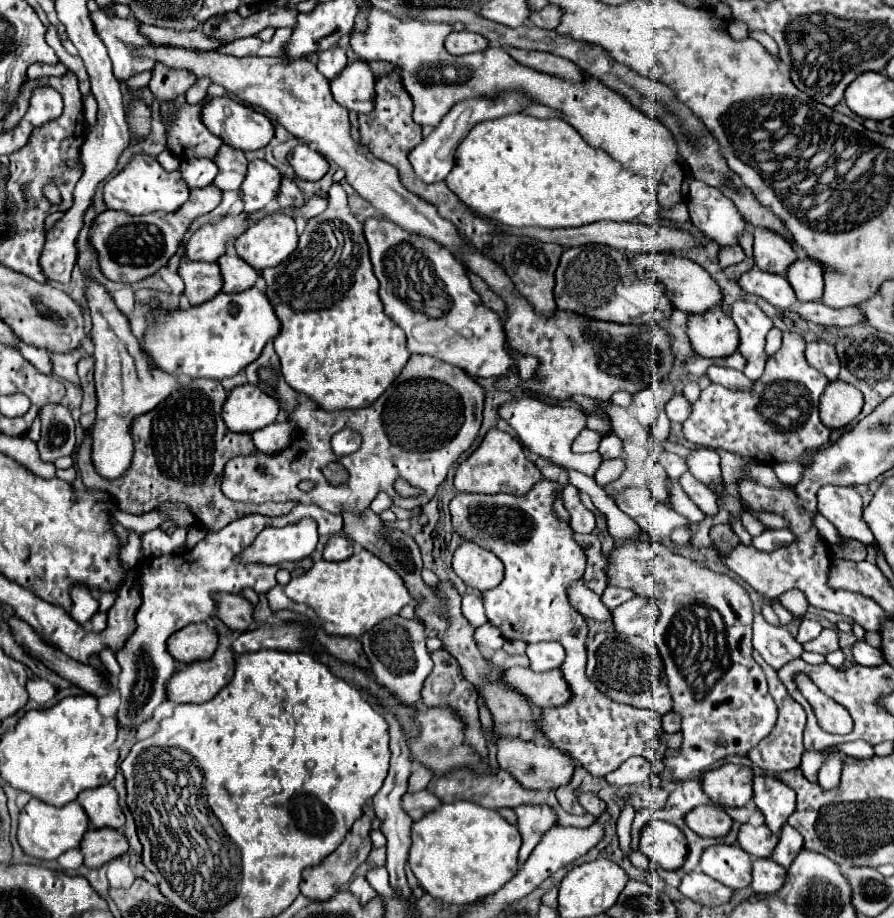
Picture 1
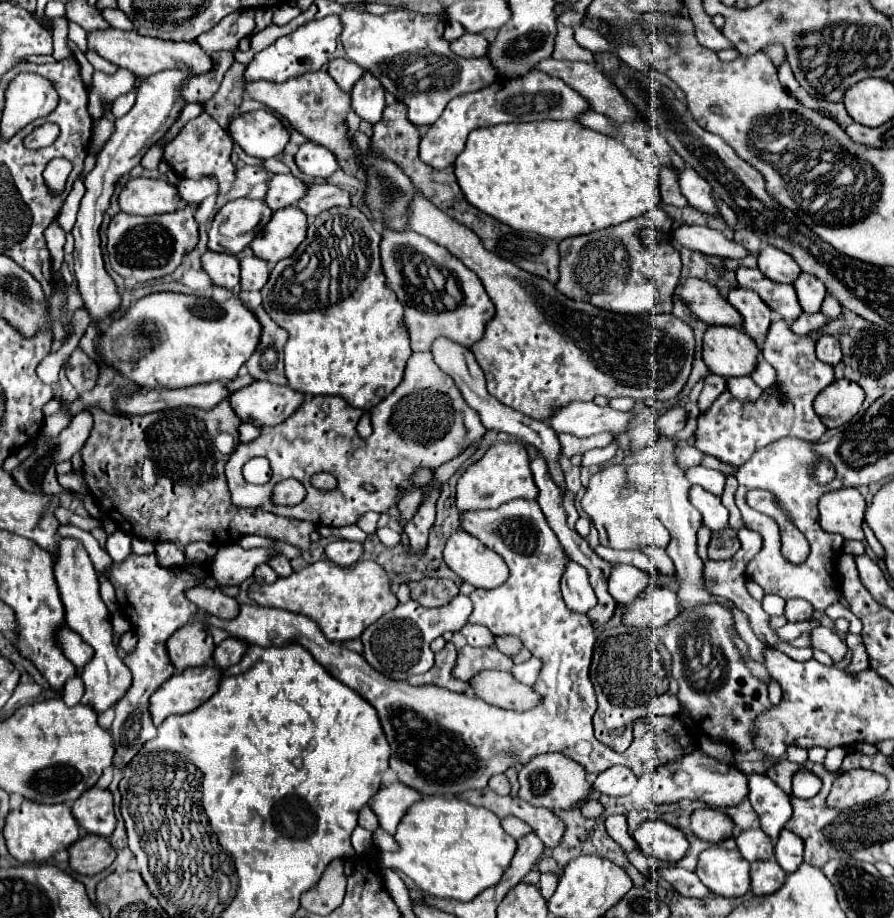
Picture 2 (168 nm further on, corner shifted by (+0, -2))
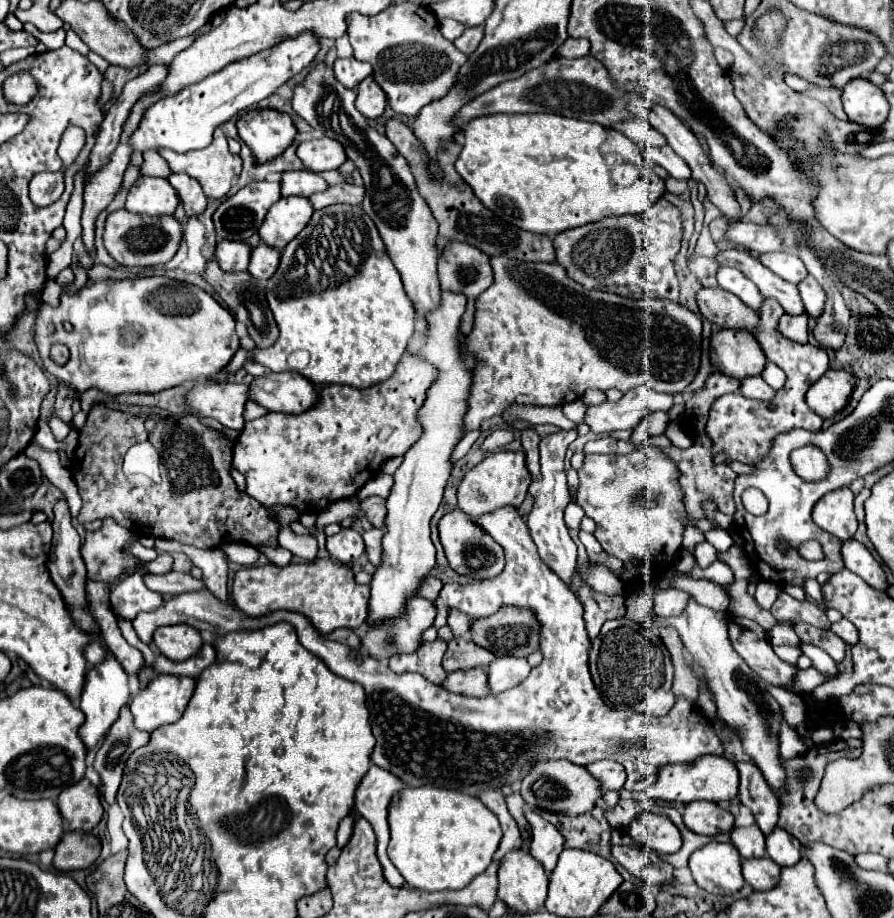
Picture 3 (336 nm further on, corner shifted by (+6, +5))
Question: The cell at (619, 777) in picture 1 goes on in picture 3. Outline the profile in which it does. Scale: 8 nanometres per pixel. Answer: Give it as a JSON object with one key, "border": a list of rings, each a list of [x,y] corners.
{"border":[[[596,761],[586,765],[586,771],[594,775],[604,789],[622,789],[626,781],[626,771],[614,761]]]}

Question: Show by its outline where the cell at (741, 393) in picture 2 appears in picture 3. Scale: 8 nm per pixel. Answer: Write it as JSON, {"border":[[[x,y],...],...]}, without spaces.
{"border":[[[748,377],[742,381],[742,387],[740,387],[740,393],[744,397],[750,397],[750,399],[758,399],[758,401],[770,401],[776,391],[770,389],[770,385],[766,385],[766,381],[762,377]]]}

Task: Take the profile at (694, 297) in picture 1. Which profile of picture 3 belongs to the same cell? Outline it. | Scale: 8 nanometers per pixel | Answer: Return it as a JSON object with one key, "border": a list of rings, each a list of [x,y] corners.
{"border":[[[716,289],[698,291],[700,313],[720,329],[754,329],[758,327],[760,313],[746,307],[736,295]]]}

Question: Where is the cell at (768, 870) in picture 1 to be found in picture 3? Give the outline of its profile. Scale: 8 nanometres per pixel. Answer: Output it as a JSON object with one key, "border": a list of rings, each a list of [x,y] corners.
{"border":[[[770,857],[742,859],[742,875],[752,889],[766,891],[778,883],[780,867]]]}

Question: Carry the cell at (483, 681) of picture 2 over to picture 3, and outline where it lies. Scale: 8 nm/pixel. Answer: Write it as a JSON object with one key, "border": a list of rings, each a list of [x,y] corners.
{"border":[[[482,667],[468,669],[468,671],[454,671],[448,673],[442,687],[456,695],[468,695],[468,697],[484,697],[488,695],[488,675]]]}

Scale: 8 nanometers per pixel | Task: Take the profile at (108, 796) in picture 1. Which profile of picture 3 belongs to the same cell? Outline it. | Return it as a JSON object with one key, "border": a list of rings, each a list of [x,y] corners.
{"border":[[[82,779],[62,791],[56,805],[70,831],[92,831],[104,813],[98,789],[94,789],[88,779]]]}

